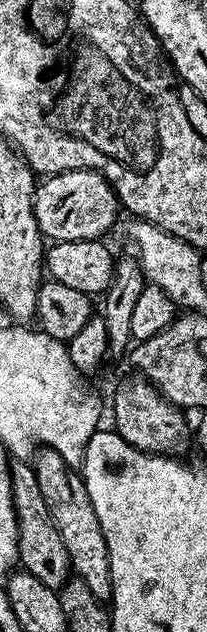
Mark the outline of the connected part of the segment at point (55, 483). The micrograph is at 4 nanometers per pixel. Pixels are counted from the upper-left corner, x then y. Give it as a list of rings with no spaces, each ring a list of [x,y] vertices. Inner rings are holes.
[[[43,448],[37,454],[37,459],[38,462],[34,461],[32,468],[38,480],[40,495],[44,495],[44,503],[48,503],[48,511],[60,531],[60,539],[64,539],[64,547],[68,547],[71,570],[80,580],[88,583],[92,595],[96,595],[103,603],[109,602],[112,598],[112,575],[108,543],[104,539],[100,519],[96,519],[96,507],[92,507],[92,499],[81,472],[50,448]]]

